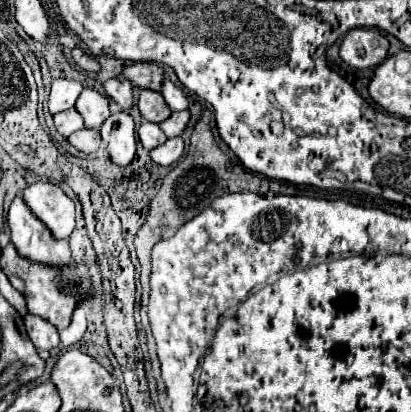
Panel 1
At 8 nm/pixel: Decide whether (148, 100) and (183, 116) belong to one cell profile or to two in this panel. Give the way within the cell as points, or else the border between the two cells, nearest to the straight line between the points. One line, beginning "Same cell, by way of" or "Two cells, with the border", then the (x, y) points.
Two cells, with the border (160, 124), (163, 121), (166, 121), (174, 112)

